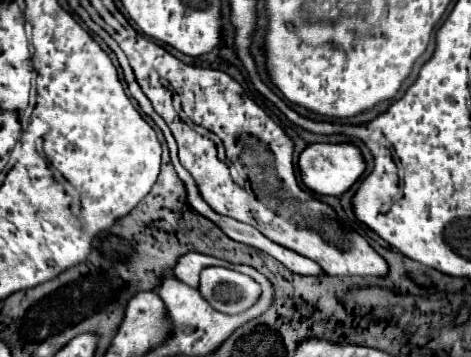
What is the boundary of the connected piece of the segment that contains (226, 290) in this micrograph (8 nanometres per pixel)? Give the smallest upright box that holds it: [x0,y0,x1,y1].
[200,267,262,315]

